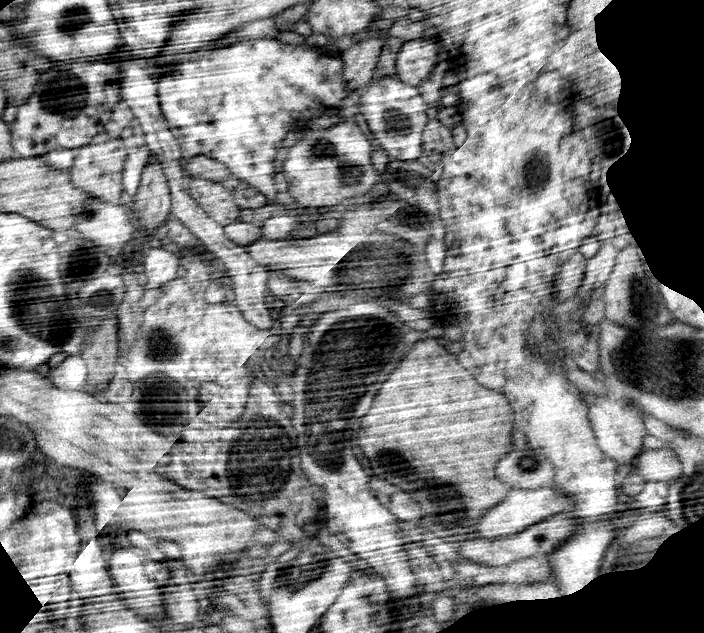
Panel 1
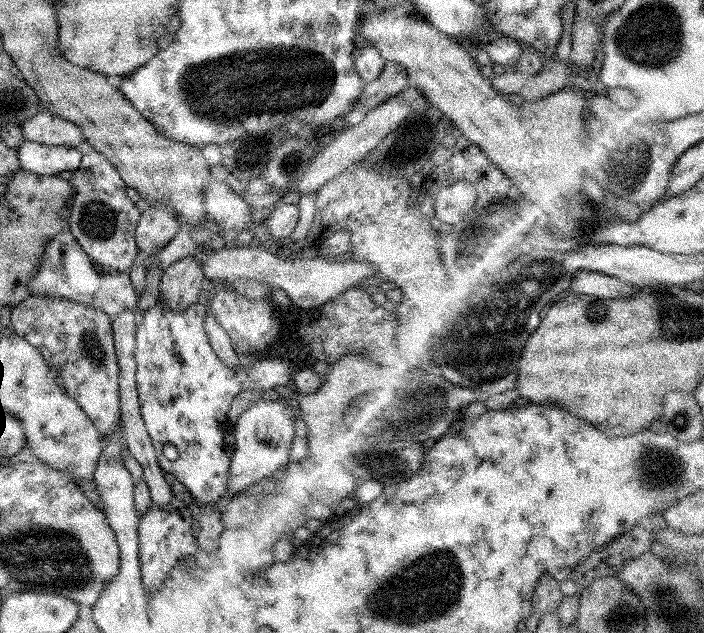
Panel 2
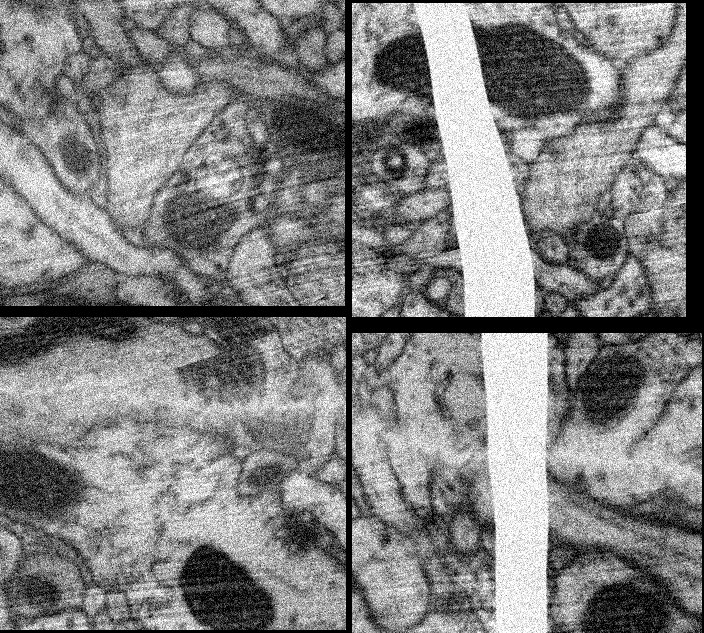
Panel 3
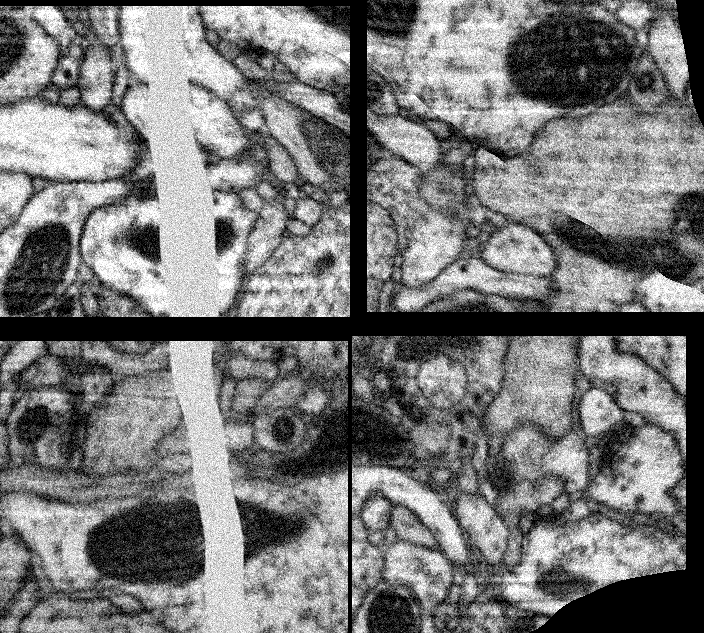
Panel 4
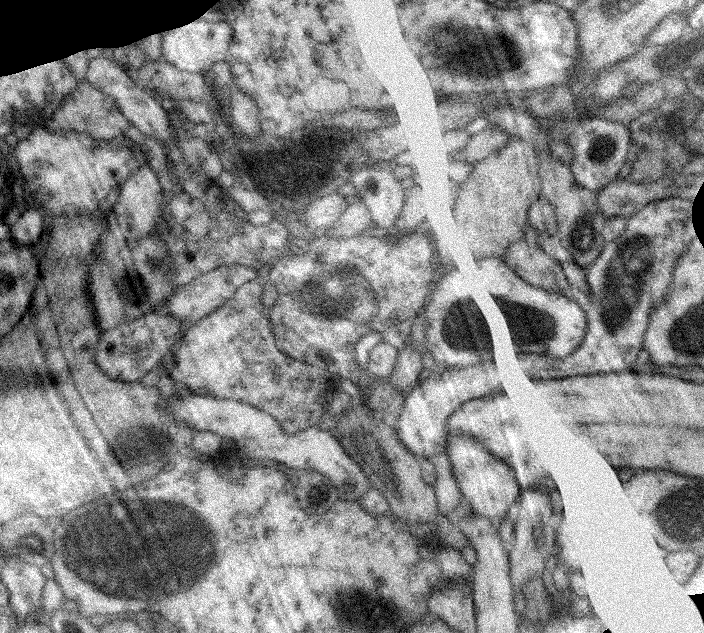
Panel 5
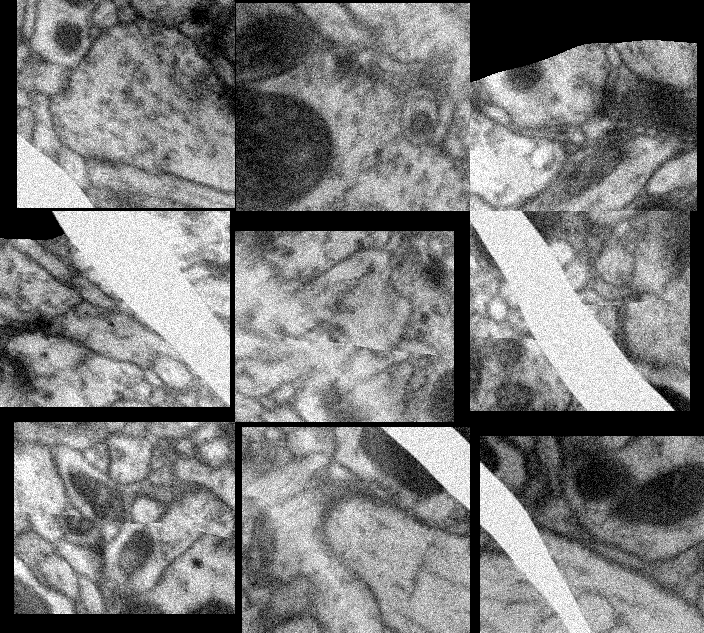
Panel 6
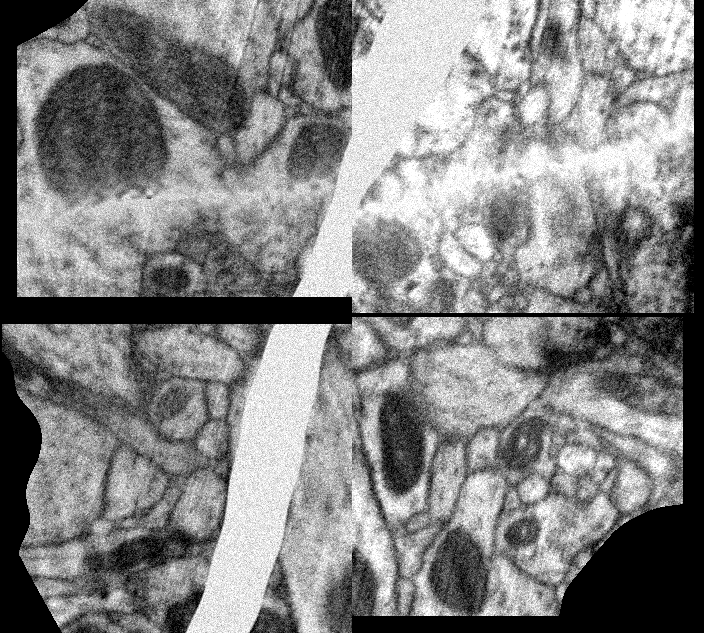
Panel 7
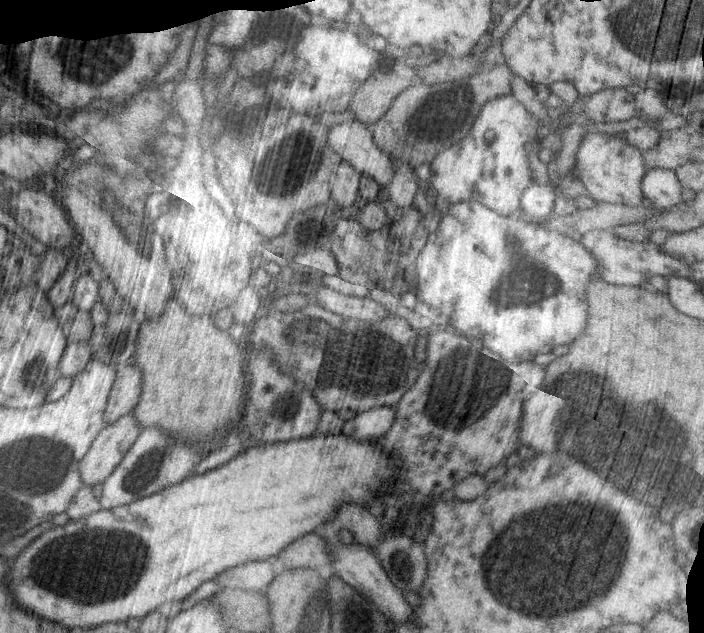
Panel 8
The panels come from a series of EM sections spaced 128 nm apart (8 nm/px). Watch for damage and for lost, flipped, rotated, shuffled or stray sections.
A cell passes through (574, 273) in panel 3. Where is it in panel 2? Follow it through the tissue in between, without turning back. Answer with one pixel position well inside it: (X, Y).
(309, 283)

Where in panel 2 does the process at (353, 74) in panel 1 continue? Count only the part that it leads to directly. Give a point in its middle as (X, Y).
(206, 516)

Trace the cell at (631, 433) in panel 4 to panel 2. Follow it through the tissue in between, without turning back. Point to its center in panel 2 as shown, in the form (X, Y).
(661, 46)

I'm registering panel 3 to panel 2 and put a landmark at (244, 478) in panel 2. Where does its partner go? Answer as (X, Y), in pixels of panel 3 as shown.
(374, 471)

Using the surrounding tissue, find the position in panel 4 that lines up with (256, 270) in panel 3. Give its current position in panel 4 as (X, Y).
(418, 264)

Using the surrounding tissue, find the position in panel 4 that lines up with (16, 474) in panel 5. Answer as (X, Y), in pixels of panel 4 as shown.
(660, 156)

